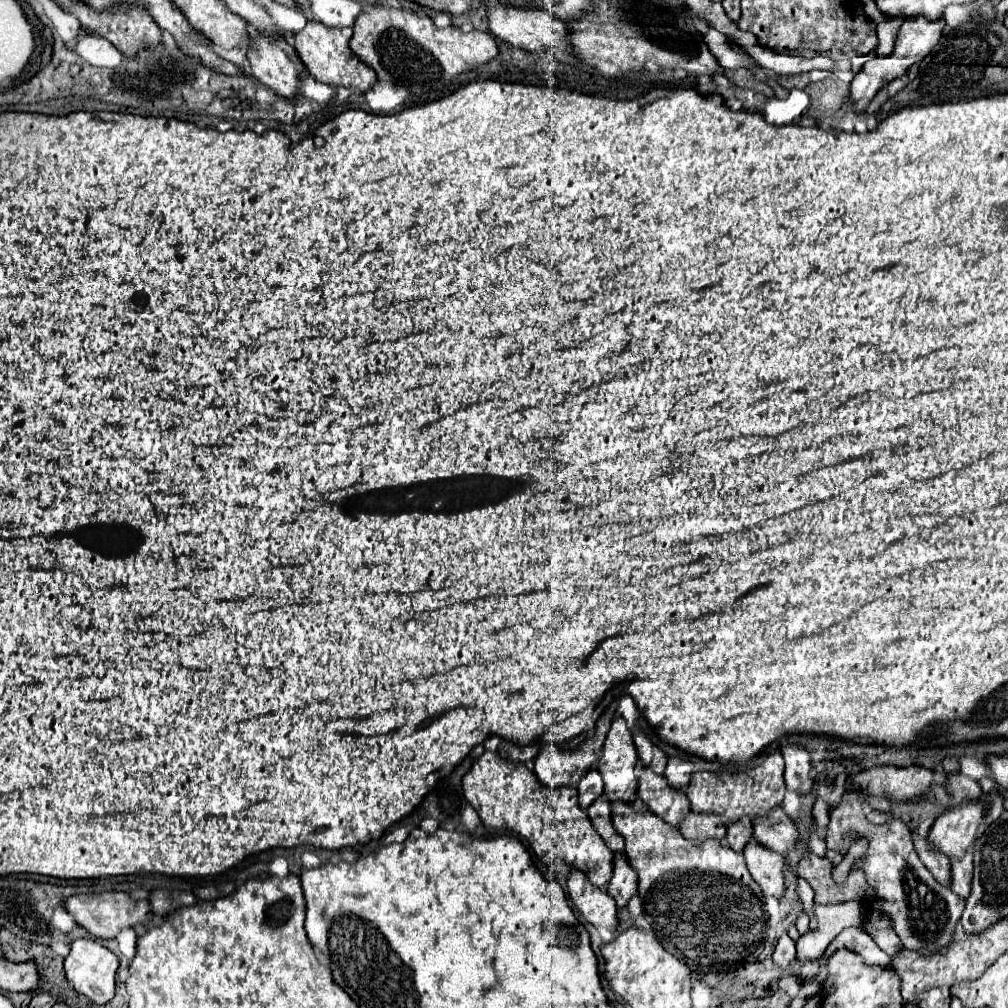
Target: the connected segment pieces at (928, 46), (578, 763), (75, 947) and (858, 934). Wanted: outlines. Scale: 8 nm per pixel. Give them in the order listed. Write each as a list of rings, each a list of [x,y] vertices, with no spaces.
[[[917,15],[913,19],[905,19],[903,25],[899,27],[899,35],[897,35],[897,41],[895,41],[895,47],[893,47],[893,53],[887,55],[887,57],[873,57],[869,59],[863,69],[855,75],[853,83],[851,83],[851,99],[857,107],[867,107],[869,101],[875,97],[875,93],[885,87],[889,81],[905,75],[908,69],[919,59],[927,57],[933,47],[939,43],[939,37],[941,37],[941,29],[943,29],[945,21],[939,19],[939,21],[927,21],[925,17]]]
[[[617,701],[609,705],[609,709],[599,717],[599,725],[597,725],[597,731],[595,731],[595,737],[591,739],[585,739],[575,751],[565,751],[565,749],[557,749],[553,745],[545,745],[541,749],[541,755],[535,759],[535,765],[533,765],[533,773],[537,775],[537,779],[549,787],[549,789],[559,789],[559,787],[577,787],[581,775],[585,775],[585,771],[589,771],[589,767],[595,767],[597,759],[599,759],[599,753],[601,753],[601,747],[605,743],[605,735],[611,727],[611,721],[615,717],[615,711],[617,711]]]
[[[75,939],[71,943],[71,953],[65,959],[65,975],[75,987],[77,993],[85,995],[95,1005],[105,1005],[115,995],[115,973],[119,967],[119,959],[115,953],[111,953],[107,947],[93,939]]]
[[[849,927],[849,929],[841,931],[829,943],[824,956],[829,957],[831,953],[835,953],[839,949],[847,949],[847,951],[853,951],[853,953],[861,955],[863,961],[865,961],[865,965],[877,965],[877,967],[889,967],[889,969],[893,969],[893,959],[885,951],[881,951],[877,947],[877,943],[867,933],[863,933],[859,927]]]

